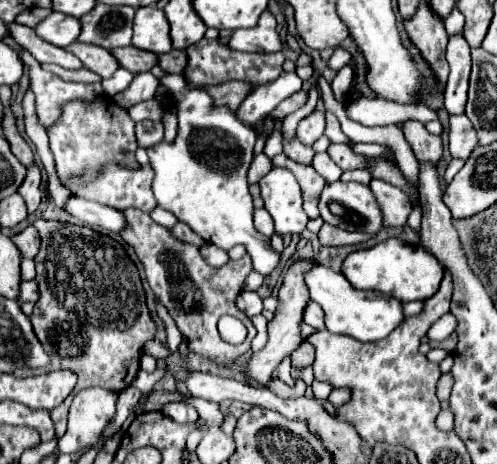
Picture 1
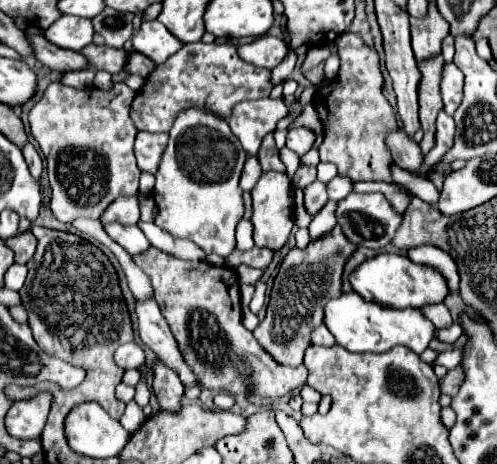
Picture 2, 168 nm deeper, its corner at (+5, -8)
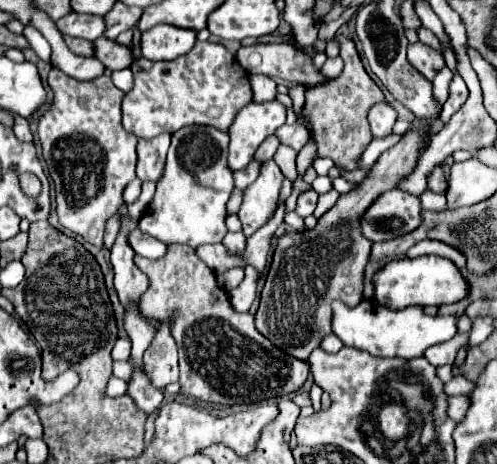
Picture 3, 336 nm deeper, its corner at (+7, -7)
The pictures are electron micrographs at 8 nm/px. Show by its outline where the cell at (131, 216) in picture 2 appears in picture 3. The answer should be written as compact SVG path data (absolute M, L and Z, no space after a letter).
M113 215L107 223L105 223L105 239L103 239L103 247L109 251L111 245L117 239L117 231L121 229L121 215Z

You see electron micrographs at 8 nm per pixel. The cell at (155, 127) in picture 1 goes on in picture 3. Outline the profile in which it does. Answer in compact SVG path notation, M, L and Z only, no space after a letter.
M161 133L153 139L139 139L137 143L137 177L149 179L149 181L157 181L163 173L163 165L165 165L165 153L169 147L169 133Z

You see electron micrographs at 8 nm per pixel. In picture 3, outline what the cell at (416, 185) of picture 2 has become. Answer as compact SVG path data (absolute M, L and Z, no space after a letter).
M426 190L420 197L421 208L423 210L443 211L447 209L447 200L444 194L437 194Z

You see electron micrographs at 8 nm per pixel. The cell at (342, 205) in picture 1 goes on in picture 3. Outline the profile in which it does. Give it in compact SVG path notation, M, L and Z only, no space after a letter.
M385 191L379 195L365 215L361 217L361 231L365 239L379 243L401 237L421 223L421 205L419 197L407 195L403 191Z

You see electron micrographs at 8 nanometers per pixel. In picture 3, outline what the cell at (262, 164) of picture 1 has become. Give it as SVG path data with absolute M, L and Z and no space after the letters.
M251 161L245 169L241 171L235 171L235 187L239 189L247 189L257 177L259 177L259 163L257 161Z

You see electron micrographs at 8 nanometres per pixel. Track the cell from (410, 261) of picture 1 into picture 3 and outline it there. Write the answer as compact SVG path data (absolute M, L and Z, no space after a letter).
M417 257L417 259L393 259L387 265L383 265L373 275L373 287L375 287L375 299L377 303L391 307L391 309L403 309L409 305L445 305L445 303L457 303L467 295L467 283L461 277L455 263L451 263L445 257Z

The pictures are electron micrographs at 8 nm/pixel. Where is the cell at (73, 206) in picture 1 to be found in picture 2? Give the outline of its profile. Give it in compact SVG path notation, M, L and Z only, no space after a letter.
M107 224L105 230L107 230L107 234L109 234L117 244L121 244L131 256L141 254L141 252L145 252L145 250L151 246L149 240L145 238L145 234L139 230L139 226Z

